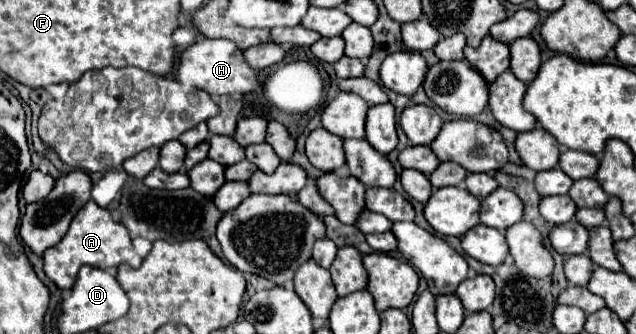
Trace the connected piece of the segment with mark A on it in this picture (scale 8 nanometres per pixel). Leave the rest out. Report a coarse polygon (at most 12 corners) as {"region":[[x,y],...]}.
{"region":[[87,201],[59,245],[45,275],[71,289],[83,265],[139,267],[129,231]]}

